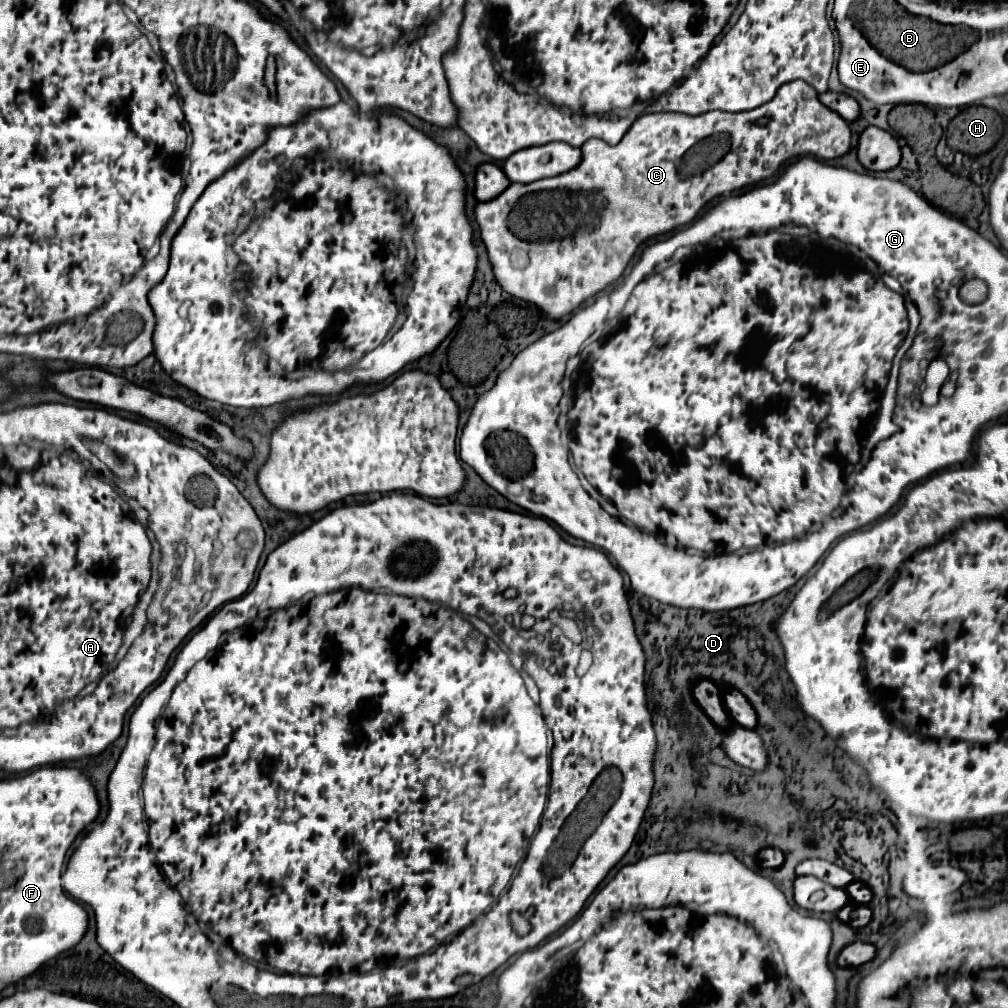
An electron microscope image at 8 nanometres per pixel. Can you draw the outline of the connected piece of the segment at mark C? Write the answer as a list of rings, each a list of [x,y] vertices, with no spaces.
[[[796,80],[796,82],[788,82],[788,84],[780,86],[780,92],[776,92],[776,96],[768,104],[764,104],[760,108],[754,108],[754,110],[748,110],[748,112],[730,114],[730,112],[712,110],[712,112],[706,112],[704,116],[686,116],[686,114],[680,114],[680,112],[662,112],[662,114],[656,114],[656,116],[640,116],[640,120],[636,120],[636,124],[632,124],[632,128],[624,134],[624,138],[616,146],[604,144],[604,140],[588,140],[588,144],[584,144],[584,148],[582,148],[582,162],[576,168],[572,168],[570,172],[560,174],[556,178],[544,178],[544,180],[536,180],[532,184],[510,184],[494,200],[476,204],[474,216],[478,220],[480,240],[486,246],[490,266],[492,266],[494,278],[500,284],[500,288],[506,294],[510,294],[512,298],[518,298],[518,300],[524,300],[528,304],[538,306],[552,320],[560,320],[562,316],[574,312],[584,300],[588,300],[590,296],[596,296],[606,286],[616,282],[622,276],[622,272],[626,270],[628,262],[632,260],[632,256],[636,254],[636,250],[640,248],[642,242],[653,236],[666,234],[666,232],[670,232],[674,228],[680,228],[684,224],[690,224],[692,220],[696,219],[702,208],[710,200],[714,200],[716,196],[730,194],[734,190],[742,190],[742,188],[748,188],[748,186],[756,186],[758,182],[772,178],[780,170],[780,166],[784,162],[792,160],[792,158],[800,158],[800,156],[814,156],[814,158],[820,158],[820,160],[840,158],[850,150],[850,142],[852,142],[852,132],[850,132],[848,122],[840,114],[836,114],[830,108],[826,108],[824,104],[820,104],[818,92],[810,84],[804,84],[802,80]]]

